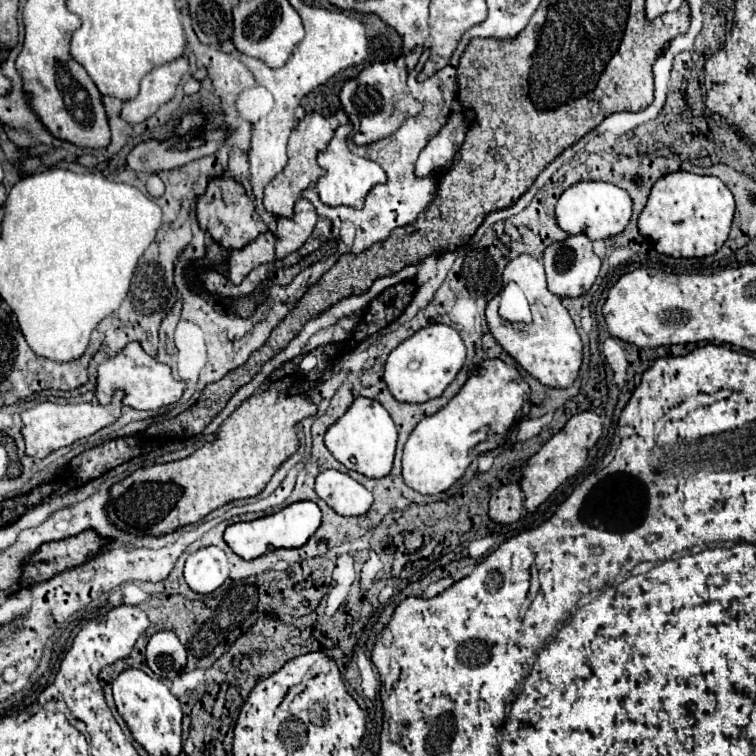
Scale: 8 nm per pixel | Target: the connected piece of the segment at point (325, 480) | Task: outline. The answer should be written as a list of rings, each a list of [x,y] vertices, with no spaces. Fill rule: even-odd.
[[[340,470],[320,472],[316,476],[316,494],[340,516],[360,516],[374,502],[372,492]]]

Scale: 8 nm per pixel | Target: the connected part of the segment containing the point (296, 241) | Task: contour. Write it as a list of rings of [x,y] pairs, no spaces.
[[[300,198],[294,206],[294,216],[292,218],[284,218],[278,216],[276,218],[276,258],[284,258],[286,254],[296,252],[312,234],[314,226],[316,226],[316,210],[314,206],[306,200]]]

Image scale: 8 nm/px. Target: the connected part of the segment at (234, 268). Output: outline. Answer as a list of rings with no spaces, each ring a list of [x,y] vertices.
[[[270,232],[260,234],[248,246],[230,252],[228,278],[230,278],[230,282],[240,284],[252,268],[256,268],[260,264],[268,264],[272,260],[274,260],[274,236]]]

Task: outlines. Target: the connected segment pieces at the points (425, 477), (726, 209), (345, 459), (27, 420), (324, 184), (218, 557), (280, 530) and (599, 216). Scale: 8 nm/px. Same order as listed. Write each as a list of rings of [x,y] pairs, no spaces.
[[[496,358],[484,360],[444,408],[420,420],[410,432],[402,454],[402,478],[406,486],[420,494],[448,490],[478,454],[494,450],[506,440],[528,396],[530,388],[514,366]]]
[[[672,172],[660,178],[638,216],[640,234],[660,252],[674,258],[702,258],[722,248],[734,218],[734,198],[716,176]]]
[[[358,396],[348,410],[326,430],[324,444],[330,450],[330,454],[342,462],[346,468],[360,472],[368,478],[382,478],[392,470],[394,450],[396,450],[396,426],[388,414],[388,410],[372,400]]]
[[[116,390],[112,396],[112,402],[108,406],[100,406],[98,402],[88,402],[88,404],[52,404],[52,402],[42,402],[36,404],[30,410],[22,412],[22,436],[26,440],[26,456],[32,458],[46,458],[50,452],[70,446],[72,442],[80,438],[88,438],[100,428],[116,422],[120,418],[120,408],[122,408],[122,398],[124,392]]]
[[[352,124],[338,126],[336,132],[334,132],[334,138],[328,144],[328,148],[318,154],[318,164],[320,164],[320,168],[324,168],[324,176],[318,178],[316,188],[318,188],[320,200],[328,206],[346,204],[346,206],[352,206],[352,208],[362,208],[368,190],[376,184],[386,182],[386,174],[376,162],[372,162],[368,158],[360,158],[360,156],[356,156],[348,150],[346,138],[348,138],[350,130],[352,130]]]
[[[206,546],[196,550],[186,558],[184,578],[186,584],[198,594],[214,592],[228,578],[226,554],[216,546]]]
[[[308,500],[294,502],[276,514],[262,516],[262,518],[256,518],[252,522],[238,522],[238,524],[228,526],[224,532],[224,540],[232,548],[232,552],[236,552],[240,558],[252,560],[256,556],[262,556],[268,550],[274,550],[274,548],[304,546],[308,542],[308,538],[320,528],[320,522],[322,522],[322,514],[314,502],[308,502]]]
[[[608,182],[572,184],[556,202],[556,222],[568,234],[586,234],[590,240],[604,240],[620,234],[632,214],[632,198],[622,188]]]

